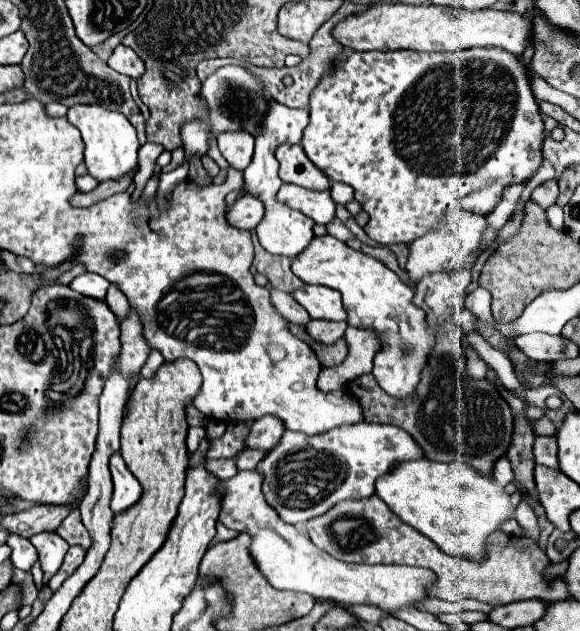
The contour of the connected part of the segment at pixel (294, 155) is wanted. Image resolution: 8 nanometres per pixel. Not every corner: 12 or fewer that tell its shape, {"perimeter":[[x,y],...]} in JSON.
{"perimeter":[[301,146],[275,150],[279,178],[309,190],[329,190],[329,178]]}

